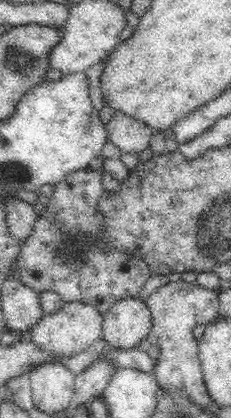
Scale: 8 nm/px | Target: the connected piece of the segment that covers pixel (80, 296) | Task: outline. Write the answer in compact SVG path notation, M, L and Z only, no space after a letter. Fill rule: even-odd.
M92 168L80 169L67 174L54 185L46 208L40 208L40 216L33 224L30 236L20 246L16 258L17 277L26 286L38 292L52 291L67 302L86 302L94 305L104 314L114 301L124 297L134 297L140 288L152 276L149 266L139 256L132 258L129 254L117 250L104 250L97 245L97 234L101 231L103 218L98 212L98 200L105 191L102 186L101 172Z

